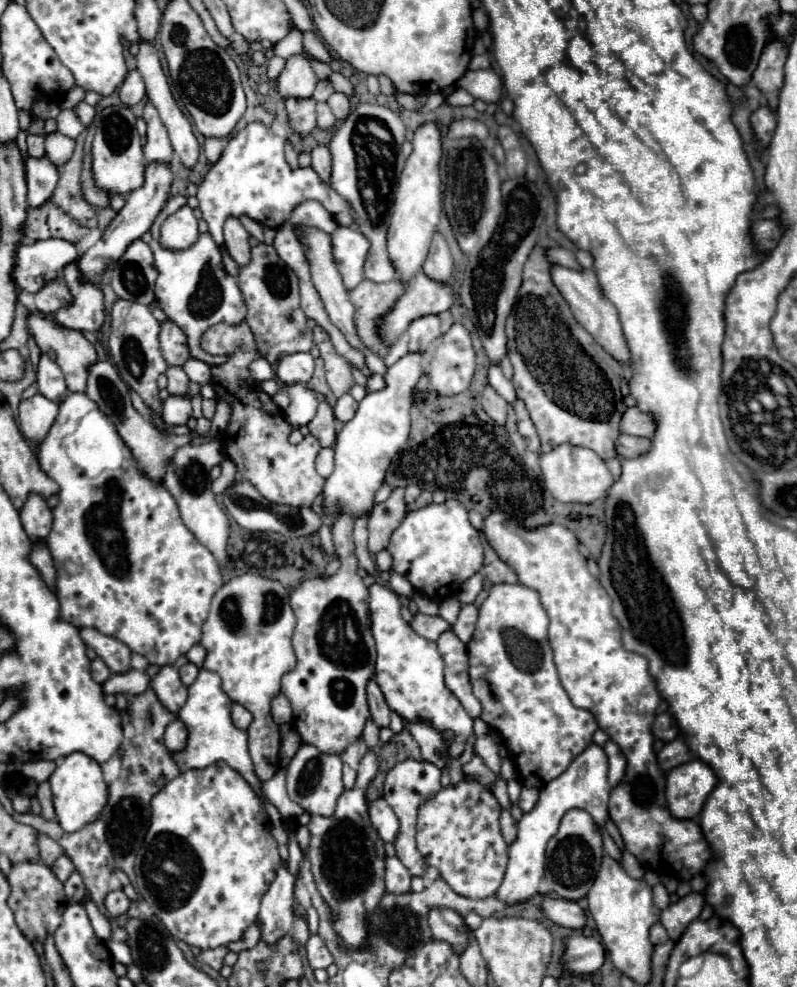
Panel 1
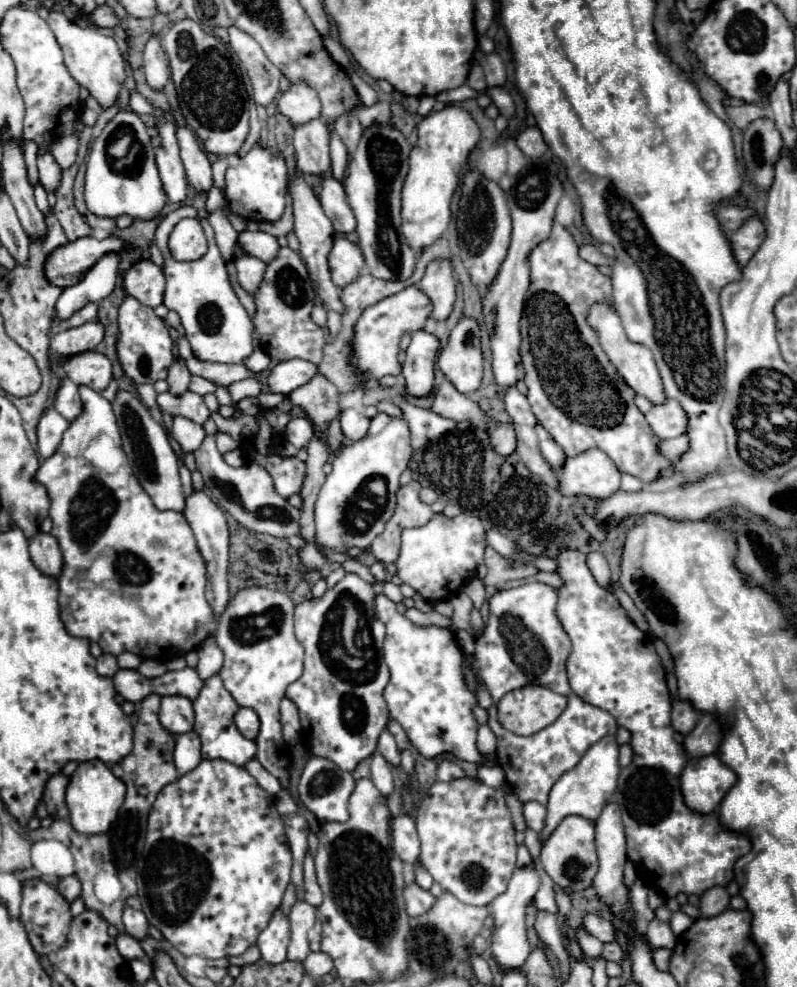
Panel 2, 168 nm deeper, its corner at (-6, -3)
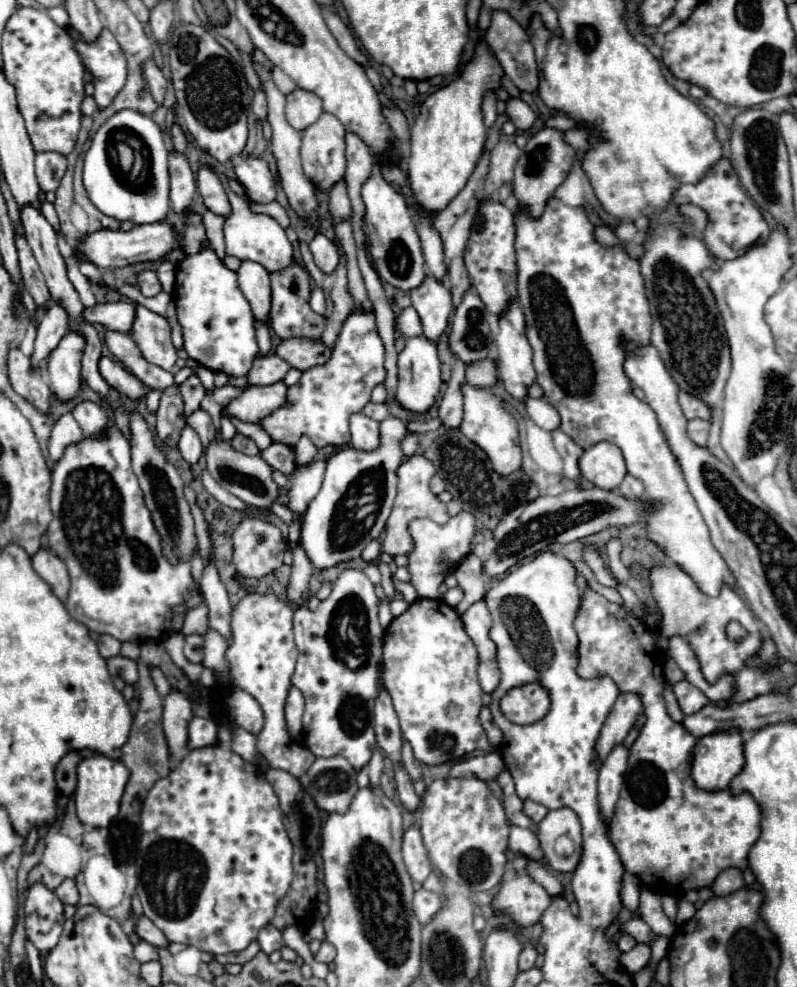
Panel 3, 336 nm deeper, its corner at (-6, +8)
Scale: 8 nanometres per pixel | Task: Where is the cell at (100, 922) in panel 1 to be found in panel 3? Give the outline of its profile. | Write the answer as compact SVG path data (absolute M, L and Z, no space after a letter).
M139 940L139 942L135 944L135 958L137 958L139 962L149 962L149 960L157 960L159 956L157 956L157 950L155 950L149 942Z

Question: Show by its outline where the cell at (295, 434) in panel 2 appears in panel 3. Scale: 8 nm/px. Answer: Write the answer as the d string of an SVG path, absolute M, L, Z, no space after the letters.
M303 436L299 438L299 442L295 444L295 454L297 454L297 464L303 466L305 462L311 462L313 458L317 458L317 446L311 442L311 438Z

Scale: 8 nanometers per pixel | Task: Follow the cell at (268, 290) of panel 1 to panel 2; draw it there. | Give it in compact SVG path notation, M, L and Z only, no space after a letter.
M283 247L279 251L279 257L271 265L267 265L265 279L259 291L255 293L255 305L257 305L257 315L253 319L255 337L261 341L261 349L269 357L277 361L305 359L315 365L321 363L325 333L319 325L311 321L315 291L313 291L305 261L301 259L299 253L291 251L289 247Z

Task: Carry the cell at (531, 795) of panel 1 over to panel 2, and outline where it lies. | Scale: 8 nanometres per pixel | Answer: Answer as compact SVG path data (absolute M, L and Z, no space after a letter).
M525 803L523 813L525 813L527 825L529 825L535 833L541 833L543 827L545 827L545 815L547 815L547 809L545 809L541 803Z

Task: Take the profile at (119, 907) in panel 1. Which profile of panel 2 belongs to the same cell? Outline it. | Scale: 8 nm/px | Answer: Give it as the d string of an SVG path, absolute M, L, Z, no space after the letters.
M125 907L123 925L125 925L125 933L131 935L133 939L145 939L149 935L149 923L147 923L147 917L143 915L143 911Z

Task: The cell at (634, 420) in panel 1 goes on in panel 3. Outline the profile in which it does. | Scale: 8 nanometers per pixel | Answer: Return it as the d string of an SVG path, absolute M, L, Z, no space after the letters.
M681 392L681 394L679 394L679 404L681 404L683 414L685 414L687 420L693 420L693 418L709 420L709 418L711 418L709 408L707 408L701 400L697 400L695 396L691 396L691 394L687 394L687 392Z

